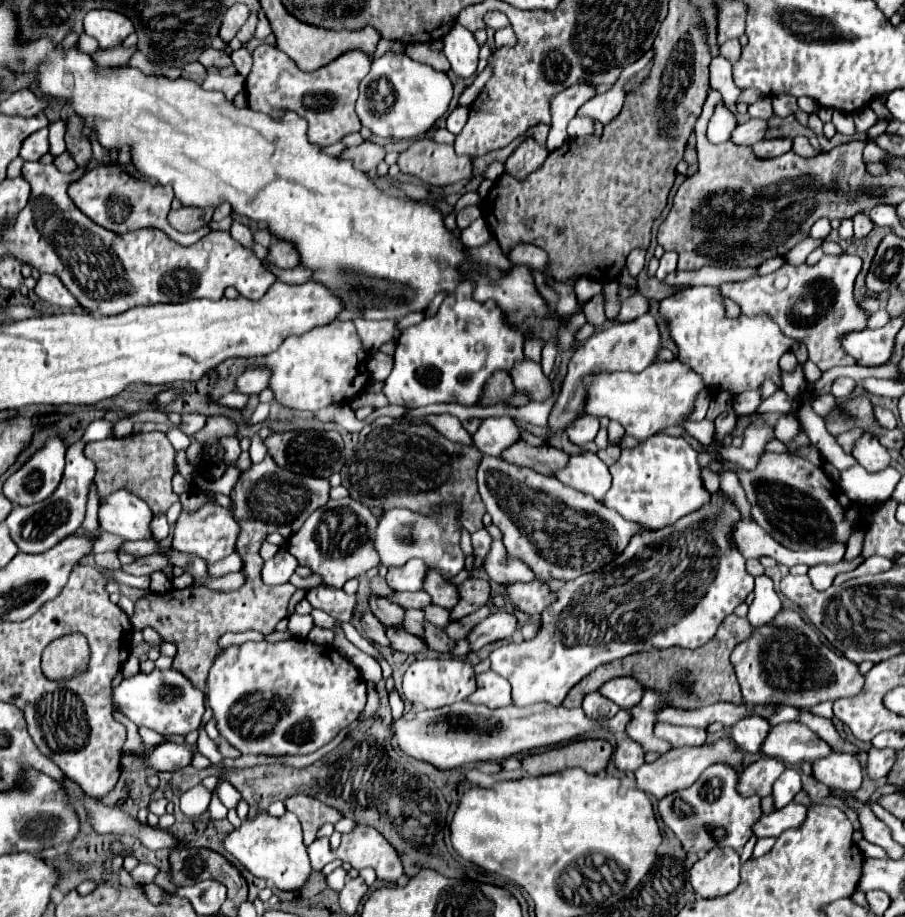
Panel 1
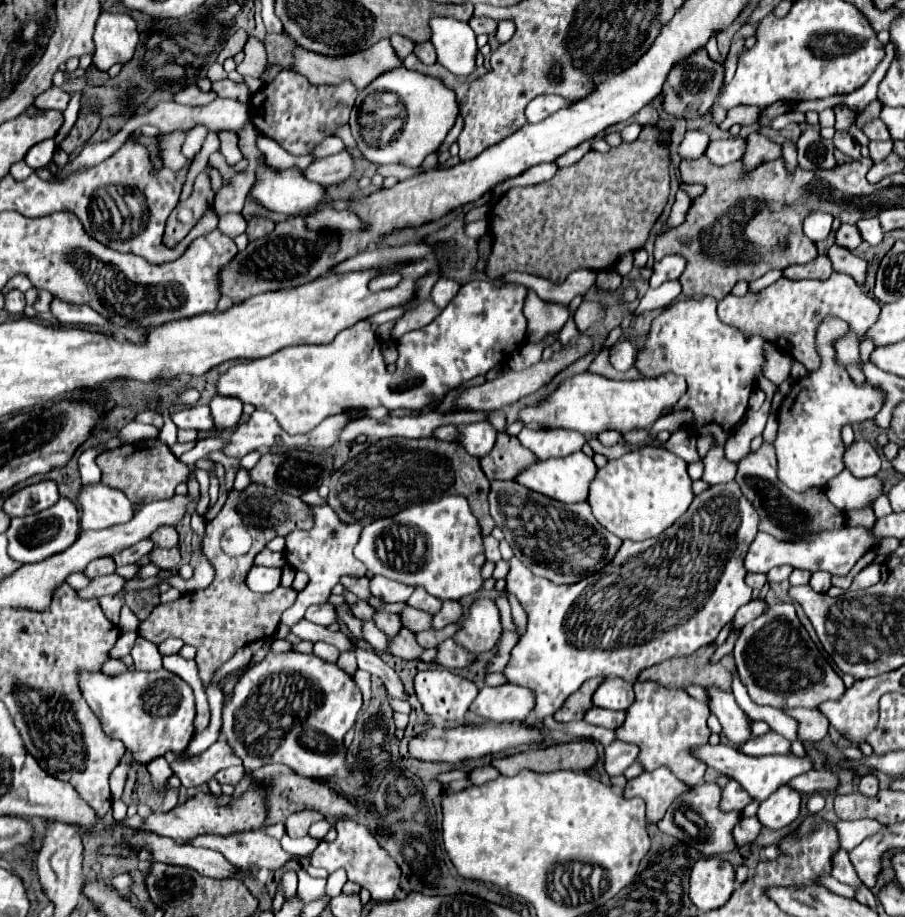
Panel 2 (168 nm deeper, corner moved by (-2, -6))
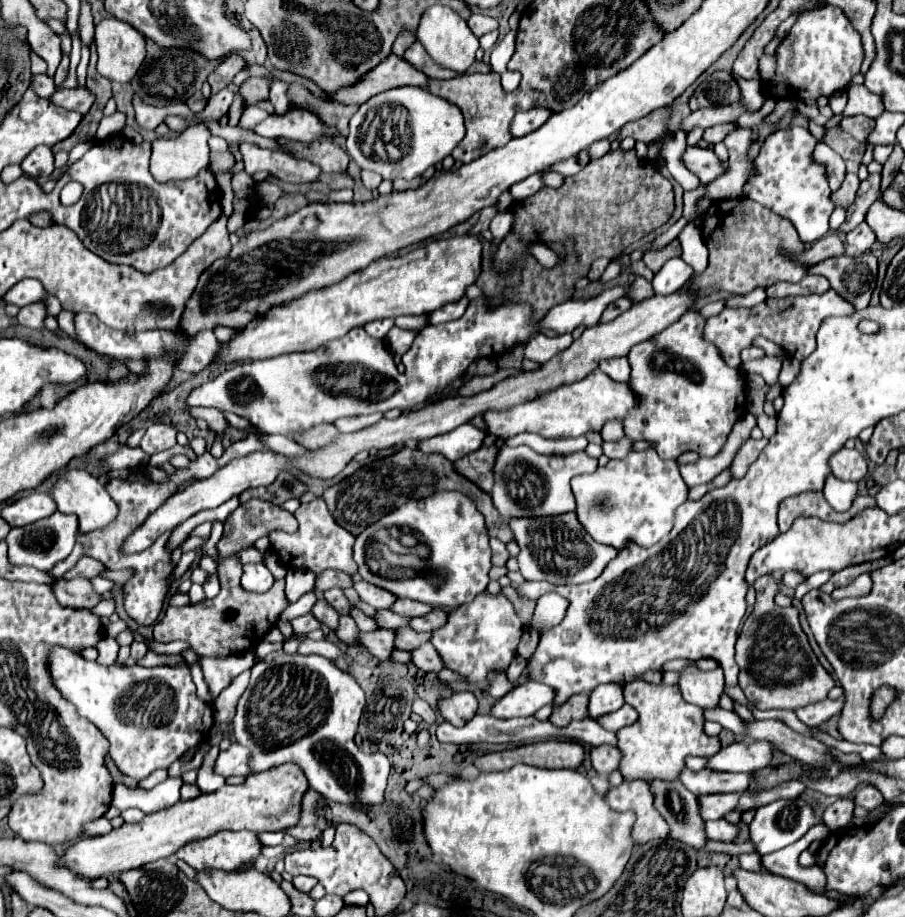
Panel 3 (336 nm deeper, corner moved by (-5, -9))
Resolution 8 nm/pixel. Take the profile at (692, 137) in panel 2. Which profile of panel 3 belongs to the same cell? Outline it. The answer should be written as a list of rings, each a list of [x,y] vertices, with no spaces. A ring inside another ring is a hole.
[[[677,130],[663,142],[661,154],[667,162],[667,170],[671,172],[671,176],[683,186],[683,190],[691,190],[691,188],[697,188],[699,178],[693,172],[687,172],[683,168],[685,150],[687,150],[687,134],[683,130]]]

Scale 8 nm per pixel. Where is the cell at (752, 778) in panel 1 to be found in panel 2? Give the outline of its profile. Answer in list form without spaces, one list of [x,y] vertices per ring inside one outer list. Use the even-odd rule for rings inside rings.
[[[730,779],[722,787],[722,799],[720,799],[720,809],[722,811],[742,811],[750,803],[750,797],[744,793],[742,785],[734,779]]]

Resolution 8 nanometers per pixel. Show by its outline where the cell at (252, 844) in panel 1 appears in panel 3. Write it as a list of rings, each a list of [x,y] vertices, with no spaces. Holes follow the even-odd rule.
[[[219,832],[205,840],[195,840],[185,844],[177,858],[185,860],[195,870],[201,868],[223,868],[235,870],[261,856],[263,844],[255,832]]]

